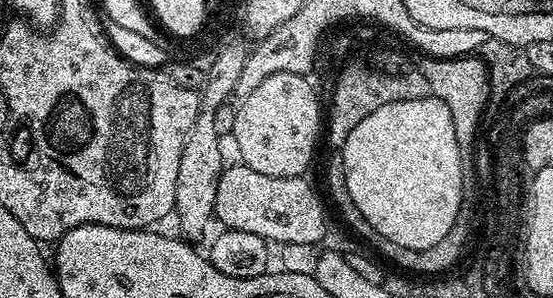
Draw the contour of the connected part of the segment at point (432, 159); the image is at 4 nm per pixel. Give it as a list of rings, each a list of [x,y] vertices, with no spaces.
[[[428,94],[383,104],[348,133],[341,149],[345,182],[357,210],[377,234],[413,251],[435,247],[449,234],[462,204],[461,155],[458,154],[461,136],[455,130],[457,124],[453,114],[449,114],[449,106],[438,96]]]

